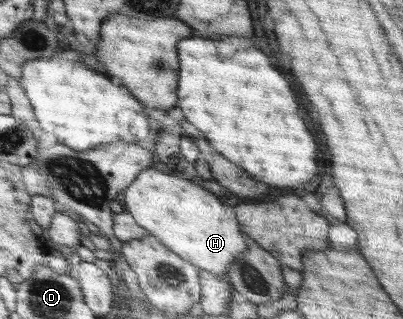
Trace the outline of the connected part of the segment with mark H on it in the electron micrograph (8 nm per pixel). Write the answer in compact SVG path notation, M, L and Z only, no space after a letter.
M146 168L121 194L124 195L124 210L132 214L140 227L200 270L223 276L248 249L247 236L239 227L235 210L227 209L214 193L195 185L185 176Z

